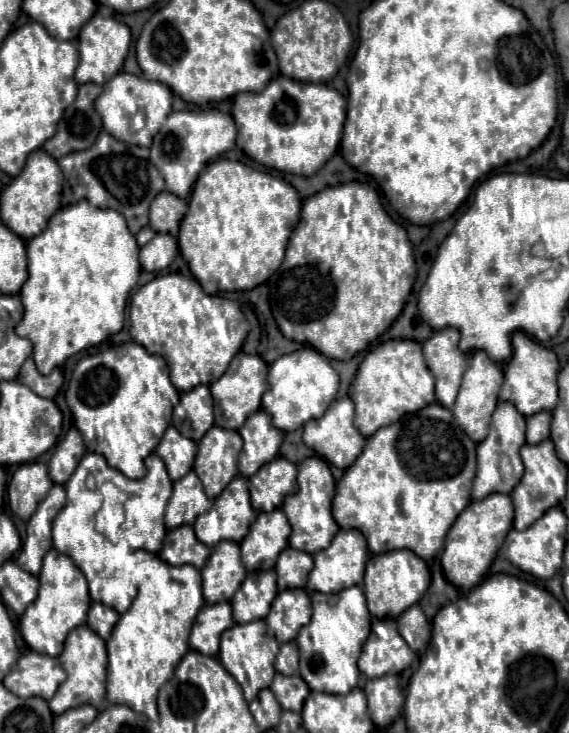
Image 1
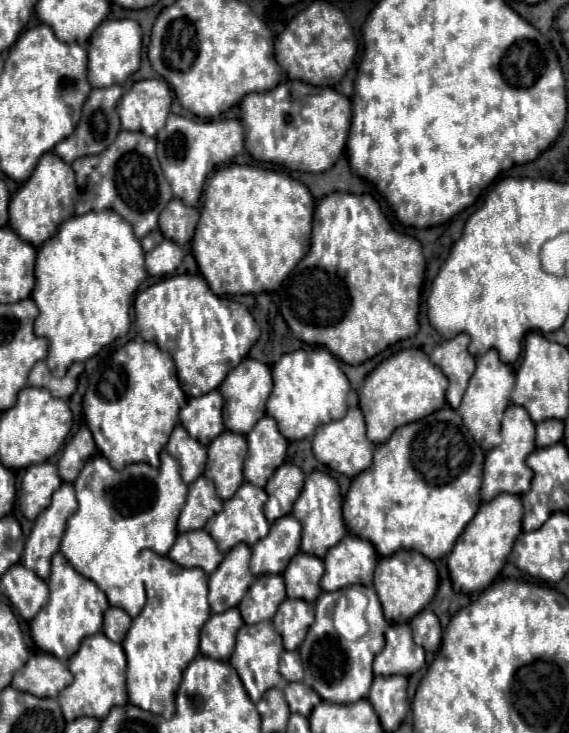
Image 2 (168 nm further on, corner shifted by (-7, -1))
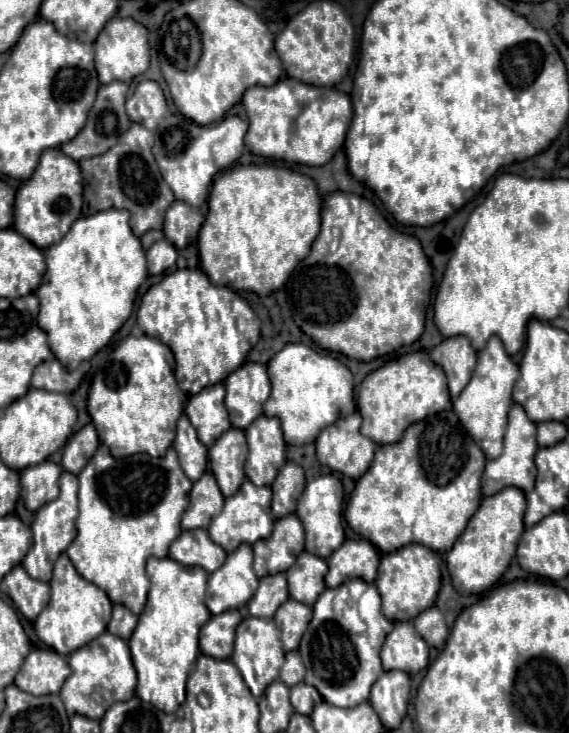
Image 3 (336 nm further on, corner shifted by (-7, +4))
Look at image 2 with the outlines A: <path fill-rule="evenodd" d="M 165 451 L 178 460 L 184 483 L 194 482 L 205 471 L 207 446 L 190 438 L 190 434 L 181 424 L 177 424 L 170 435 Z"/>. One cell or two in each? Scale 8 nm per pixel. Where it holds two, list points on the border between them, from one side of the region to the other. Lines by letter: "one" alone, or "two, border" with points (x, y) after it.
A: one

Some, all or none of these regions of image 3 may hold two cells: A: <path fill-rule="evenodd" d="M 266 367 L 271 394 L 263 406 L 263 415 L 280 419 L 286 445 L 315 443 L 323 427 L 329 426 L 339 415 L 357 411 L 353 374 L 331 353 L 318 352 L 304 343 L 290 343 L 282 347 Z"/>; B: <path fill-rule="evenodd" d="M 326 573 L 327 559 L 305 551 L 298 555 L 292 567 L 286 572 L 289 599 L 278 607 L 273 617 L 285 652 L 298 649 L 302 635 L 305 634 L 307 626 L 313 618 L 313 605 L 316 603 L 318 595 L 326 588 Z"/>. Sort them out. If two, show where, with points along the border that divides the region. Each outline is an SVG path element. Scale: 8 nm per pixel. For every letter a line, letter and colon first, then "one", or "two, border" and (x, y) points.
A: one
B: two, border (289, 598), (293, 597), (312, 607)

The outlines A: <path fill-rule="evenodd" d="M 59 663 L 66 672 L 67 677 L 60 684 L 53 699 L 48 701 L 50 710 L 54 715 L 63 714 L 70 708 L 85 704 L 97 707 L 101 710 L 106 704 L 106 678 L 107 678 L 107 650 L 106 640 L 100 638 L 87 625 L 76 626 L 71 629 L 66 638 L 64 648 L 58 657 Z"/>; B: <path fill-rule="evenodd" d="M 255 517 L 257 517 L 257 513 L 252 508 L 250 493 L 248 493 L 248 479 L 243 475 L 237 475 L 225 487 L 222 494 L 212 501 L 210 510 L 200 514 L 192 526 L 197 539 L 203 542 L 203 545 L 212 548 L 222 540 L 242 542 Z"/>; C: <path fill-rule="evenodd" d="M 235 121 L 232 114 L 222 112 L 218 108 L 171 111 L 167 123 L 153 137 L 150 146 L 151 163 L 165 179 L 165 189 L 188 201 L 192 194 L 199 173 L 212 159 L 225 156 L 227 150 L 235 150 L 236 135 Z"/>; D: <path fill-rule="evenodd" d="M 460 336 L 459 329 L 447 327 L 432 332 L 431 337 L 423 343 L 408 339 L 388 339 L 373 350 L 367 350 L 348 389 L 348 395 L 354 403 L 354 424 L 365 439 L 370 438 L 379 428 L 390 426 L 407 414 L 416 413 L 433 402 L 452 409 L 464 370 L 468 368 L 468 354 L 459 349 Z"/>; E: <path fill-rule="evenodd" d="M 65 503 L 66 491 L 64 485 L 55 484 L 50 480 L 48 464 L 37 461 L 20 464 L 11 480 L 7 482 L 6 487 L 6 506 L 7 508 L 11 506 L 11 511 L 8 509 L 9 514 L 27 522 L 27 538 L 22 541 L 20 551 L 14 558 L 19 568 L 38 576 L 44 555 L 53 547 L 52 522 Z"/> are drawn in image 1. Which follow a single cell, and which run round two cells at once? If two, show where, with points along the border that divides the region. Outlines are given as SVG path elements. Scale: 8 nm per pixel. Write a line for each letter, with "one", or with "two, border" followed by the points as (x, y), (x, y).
A: one
B: one
C: one
D: two, border (422, 343), (421, 351), (424, 363), (434, 378), (436, 401)
E: two, border (54, 483), (35, 506), (27, 521)

